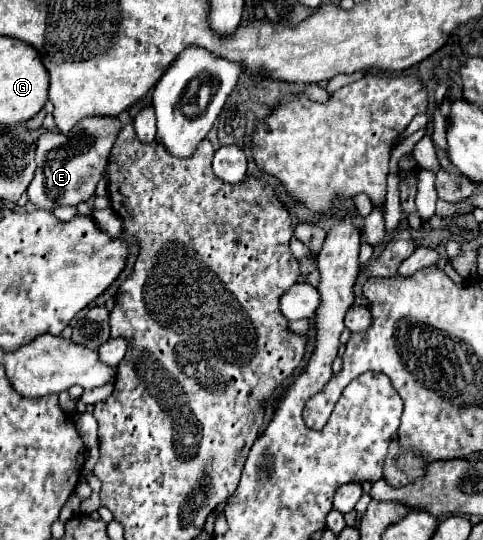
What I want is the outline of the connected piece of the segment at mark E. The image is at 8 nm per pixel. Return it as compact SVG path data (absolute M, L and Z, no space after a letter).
M86 117L74 125L68 135L46 131L38 139L36 147L36 175L28 187L28 199L50 211L56 205L78 205L94 195L96 183L102 179L102 169L114 147L114 141L122 125L118 117Z

